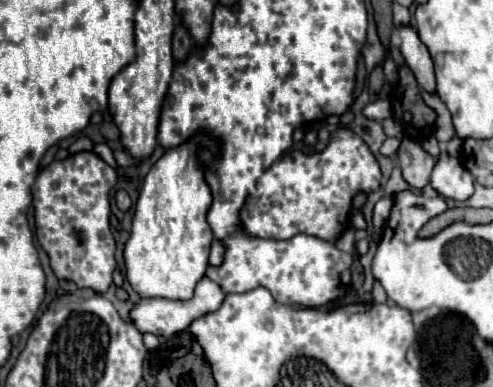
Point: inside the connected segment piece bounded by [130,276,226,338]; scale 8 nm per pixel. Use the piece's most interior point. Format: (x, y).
(162, 317)

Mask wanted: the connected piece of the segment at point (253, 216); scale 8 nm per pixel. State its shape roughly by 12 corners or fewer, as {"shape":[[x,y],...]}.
{"shape":[[364,140],[276,160],[246,196],[242,232],[336,242],[352,196],[380,186]]}

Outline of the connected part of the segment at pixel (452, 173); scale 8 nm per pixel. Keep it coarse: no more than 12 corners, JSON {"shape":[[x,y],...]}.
{"shape":[[440,154],[430,186],[440,196],[466,202],[474,180],[458,158]]}

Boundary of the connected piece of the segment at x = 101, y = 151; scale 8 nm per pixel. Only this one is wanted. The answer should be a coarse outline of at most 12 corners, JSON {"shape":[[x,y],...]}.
{"shape":[[95,144],[93,152],[114,169],[118,168],[107,144]]}

